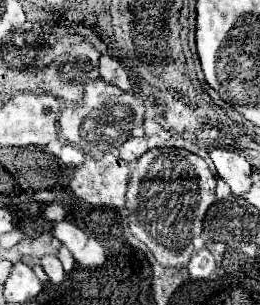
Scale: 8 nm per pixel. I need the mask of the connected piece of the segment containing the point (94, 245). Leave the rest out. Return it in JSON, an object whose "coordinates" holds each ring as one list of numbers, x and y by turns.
{"coordinates":[[59,221,53,227,53,237,57,237,81,267,101,267,106,261,106,251,99,239,83,233,77,225,69,221]]}

